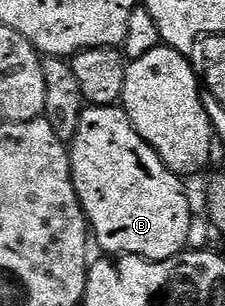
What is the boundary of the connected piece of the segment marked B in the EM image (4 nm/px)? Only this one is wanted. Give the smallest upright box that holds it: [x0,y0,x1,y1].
[70,105,194,259]

